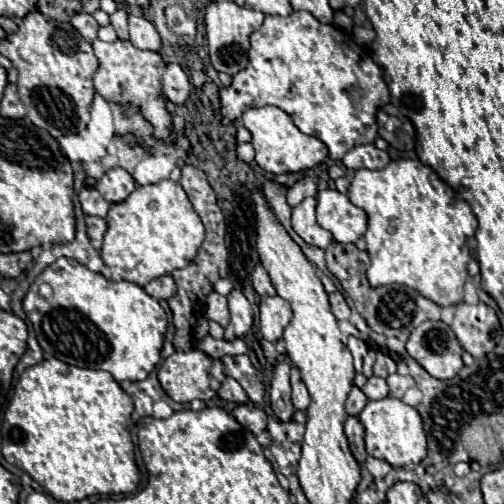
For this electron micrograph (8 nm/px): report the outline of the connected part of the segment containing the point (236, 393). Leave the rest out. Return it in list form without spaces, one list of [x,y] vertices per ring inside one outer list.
[[[227,377],[223,383],[221,383],[221,389],[219,389],[219,397],[225,399],[225,401],[233,401],[233,403],[247,403],[249,397],[247,393],[243,393],[243,387],[233,379],[233,377]]]

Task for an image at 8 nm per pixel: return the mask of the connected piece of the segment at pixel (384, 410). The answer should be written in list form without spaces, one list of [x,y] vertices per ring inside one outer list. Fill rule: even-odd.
[[[387,395],[383,399],[369,401],[359,413],[359,419],[365,427],[365,445],[371,457],[383,459],[393,467],[407,467],[419,463],[427,455],[427,439],[421,415],[415,407],[405,405],[401,399]]]

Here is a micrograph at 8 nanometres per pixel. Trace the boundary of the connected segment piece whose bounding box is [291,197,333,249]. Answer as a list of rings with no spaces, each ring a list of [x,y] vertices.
[[[305,197],[295,209],[293,209],[293,229],[295,233],[309,245],[315,245],[319,249],[327,249],[329,243],[333,241],[331,233],[321,229],[319,223],[315,221],[315,207],[317,207],[317,199],[315,197]]]

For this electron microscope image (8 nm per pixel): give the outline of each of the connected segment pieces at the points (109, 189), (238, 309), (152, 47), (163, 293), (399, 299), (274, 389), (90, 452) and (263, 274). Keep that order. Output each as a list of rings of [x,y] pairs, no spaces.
[[[111,169],[97,181],[97,191],[109,203],[123,203],[135,189],[133,177],[123,169]]]
[[[235,287],[227,295],[227,301],[229,301],[229,309],[231,309],[231,323],[225,327],[225,339],[235,339],[235,337],[245,335],[251,329],[253,309],[251,309],[251,303],[247,301],[245,293],[239,287]]]
[[[129,17],[129,41],[143,51],[159,51],[161,49],[161,37],[151,21],[145,17]]]
[[[163,275],[163,277],[159,277],[159,279],[153,279],[153,281],[145,287],[145,291],[147,291],[151,297],[155,297],[155,299],[171,299],[171,297],[175,295],[175,289],[177,289],[177,285],[175,285],[175,281],[173,281],[171,275]]]
[[[335,243],[331,249],[327,249],[327,267],[329,271],[339,279],[339,283],[343,285],[343,291],[353,299],[357,311],[363,315],[363,319],[367,321],[367,325],[387,337],[399,337],[403,341],[407,341],[411,329],[415,329],[419,323],[427,321],[427,319],[441,319],[441,305],[435,305],[435,301],[423,297],[419,291],[405,287],[405,285],[383,285],[379,289],[375,289],[369,281],[367,281],[367,269],[371,267],[369,255],[365,251],[359,251],[355,245],[341,245]]]
[[[277,361],[275,371],[273,371],[273,383],[269,389],[271,397],[271,409],[273,413],[283,421],[291,421],[295,407],[291,403],[291,385],[289,385],[289,365]]]
[[[45,359],[25,369],[15,387],[15,395],[1,425],[1,453],[7,463],[25,469],[55,501],[71,503],[91,495],[127,495],[133,493],[141,481],[141,473],[135,463],[135,447],[125,423],[131,413],[133,401],[111,373],[67,365],[59,359]]]
[[[257,265],[255,271],[253,271],[253,287],[255,287],[255,291],[257,291],[261,297],[271,297],[271,295],[275,295],[275,287],[273,287],[267,271],[265,271],[261,265]]]

